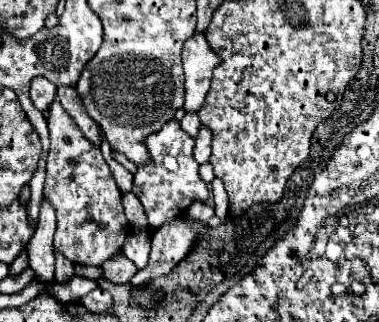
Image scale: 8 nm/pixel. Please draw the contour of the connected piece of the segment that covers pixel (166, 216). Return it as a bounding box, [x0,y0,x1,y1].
[100,120,210,228]

